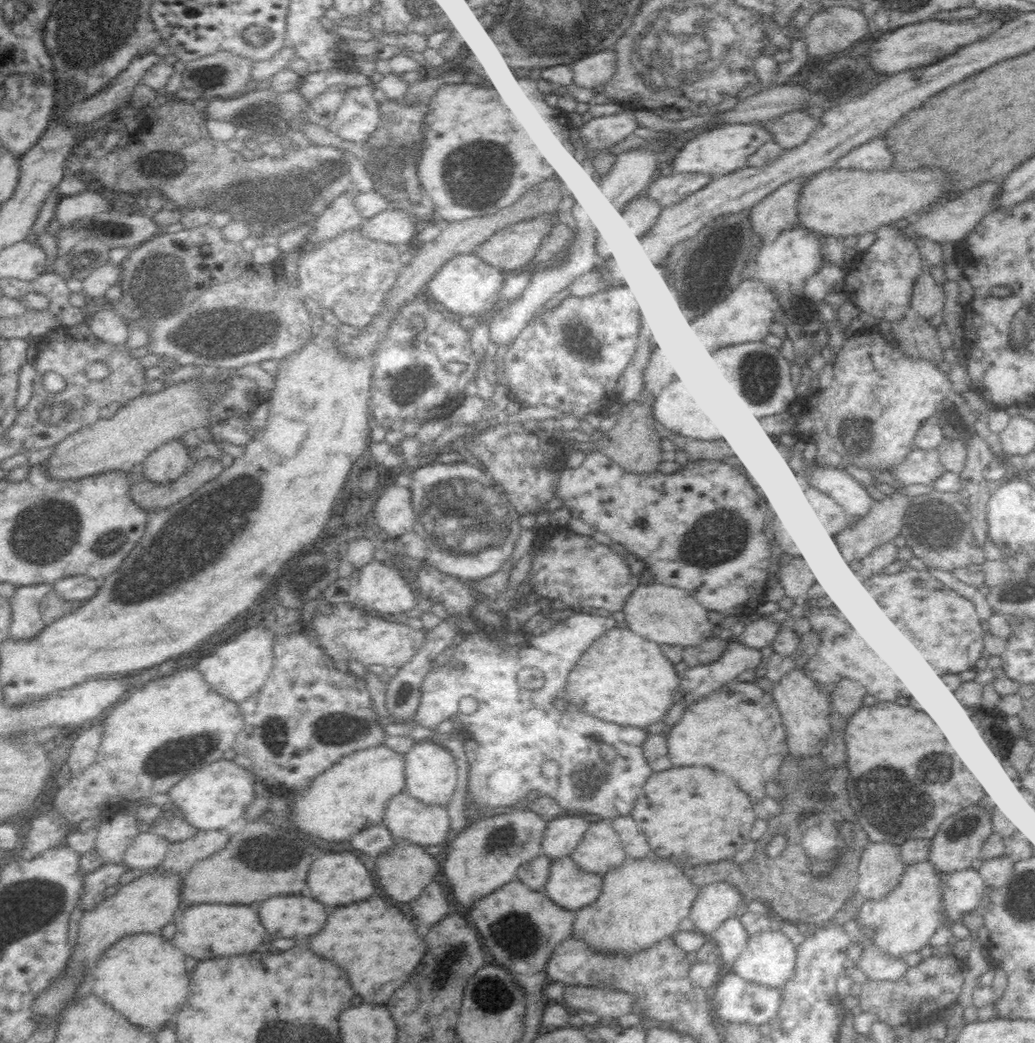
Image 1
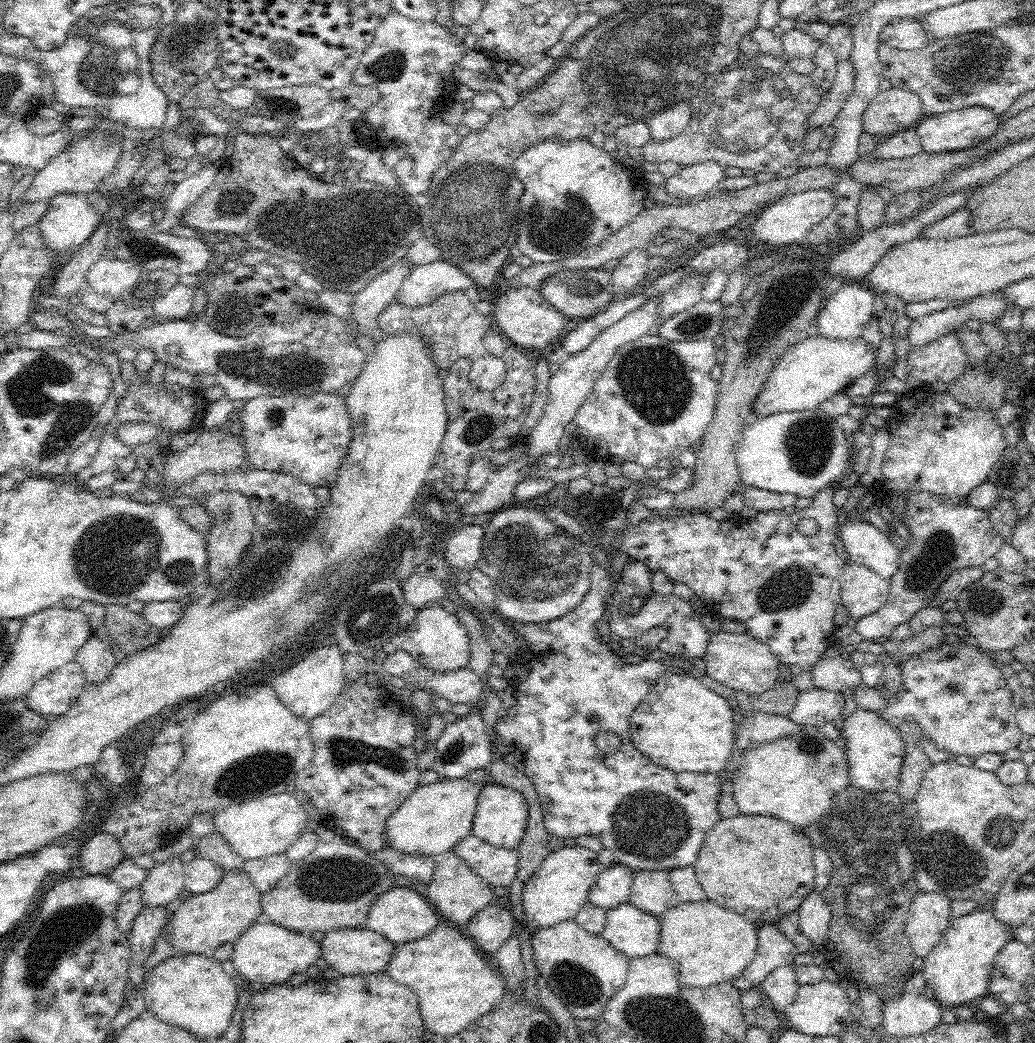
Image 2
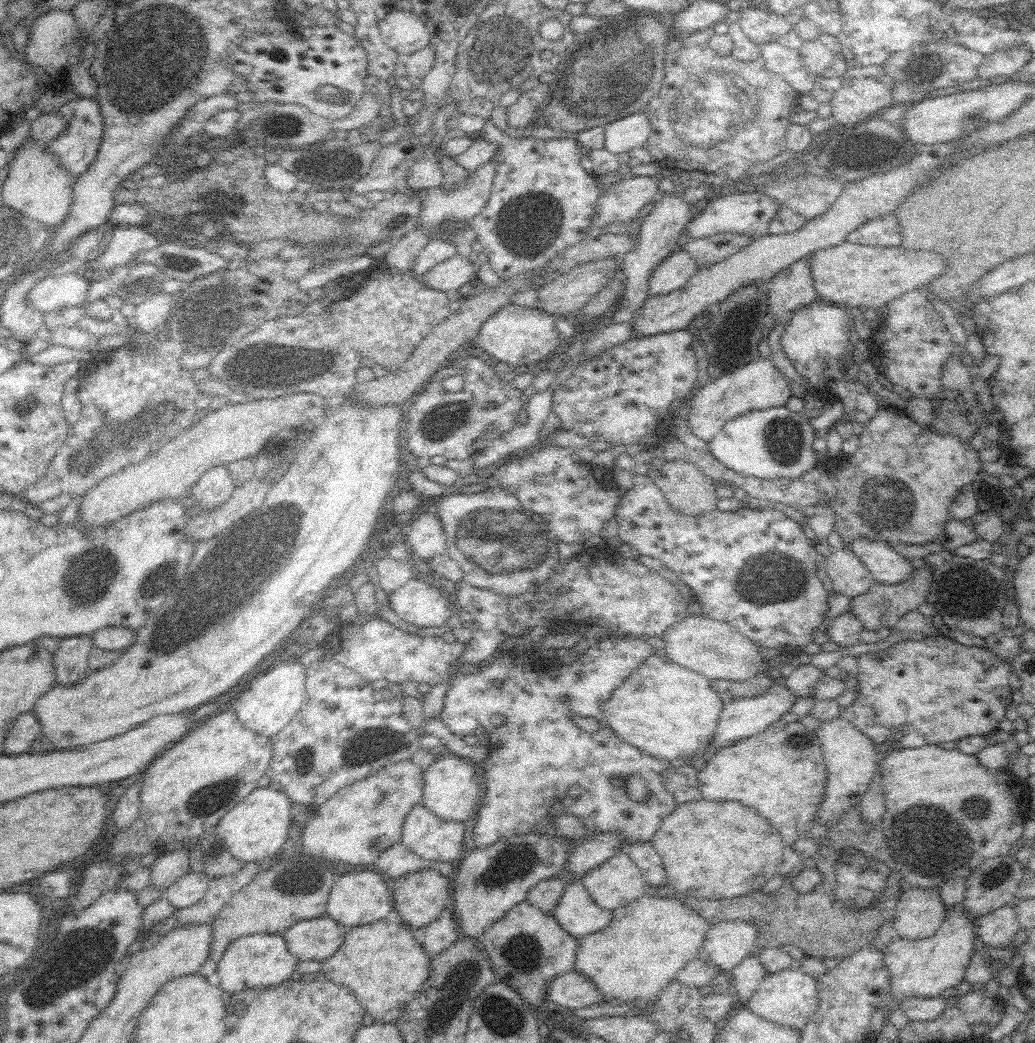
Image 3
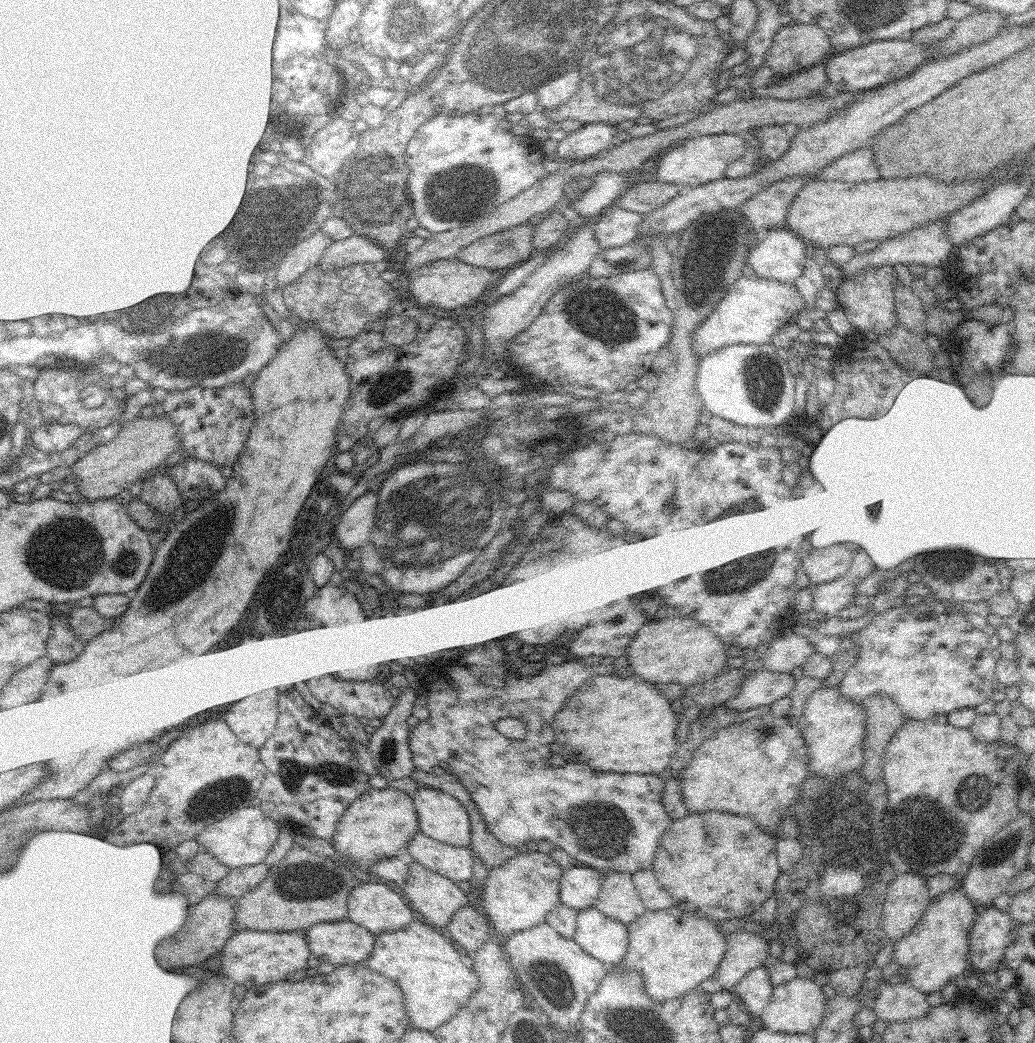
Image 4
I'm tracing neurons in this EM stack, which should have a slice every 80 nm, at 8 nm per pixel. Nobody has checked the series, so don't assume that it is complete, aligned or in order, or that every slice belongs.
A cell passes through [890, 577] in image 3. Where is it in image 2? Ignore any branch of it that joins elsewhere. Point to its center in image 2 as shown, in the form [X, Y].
[865, 544]

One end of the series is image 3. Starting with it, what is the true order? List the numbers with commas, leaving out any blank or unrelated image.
3, 1, 4, 2

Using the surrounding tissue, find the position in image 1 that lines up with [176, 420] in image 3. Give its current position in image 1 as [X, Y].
[132, 388]

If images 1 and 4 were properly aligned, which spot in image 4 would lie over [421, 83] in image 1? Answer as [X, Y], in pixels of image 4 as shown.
[398, 114]

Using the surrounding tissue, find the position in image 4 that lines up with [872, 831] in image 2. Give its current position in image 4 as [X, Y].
[840, 811]

